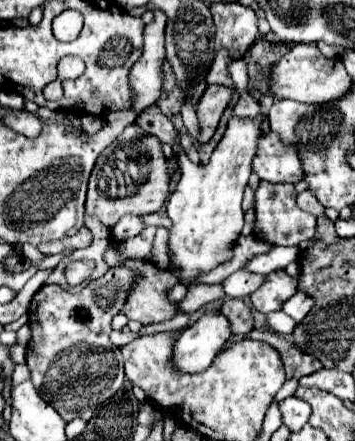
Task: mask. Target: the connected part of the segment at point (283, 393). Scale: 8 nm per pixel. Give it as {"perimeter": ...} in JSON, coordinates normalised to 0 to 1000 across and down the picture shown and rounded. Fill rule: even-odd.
{"perimeter":[[[831,857],[811,859],[803,864],[803,868],[794,873],[794,878],[786,882],[780,893],[775,896],[769,914],[780,914],[780,927],[783,927],[783,912],[825,898],[839,880],[839,862]]]}

